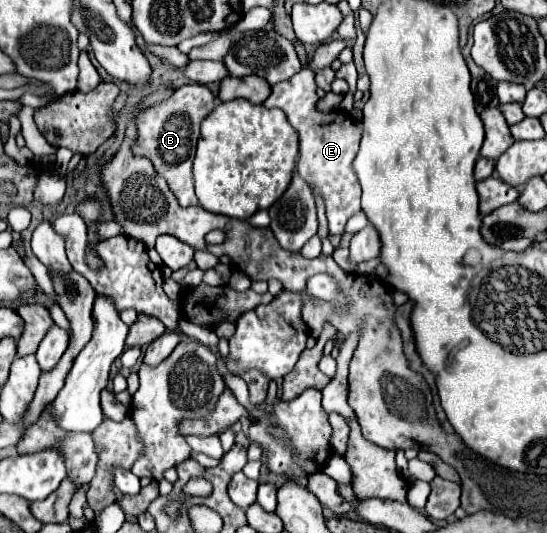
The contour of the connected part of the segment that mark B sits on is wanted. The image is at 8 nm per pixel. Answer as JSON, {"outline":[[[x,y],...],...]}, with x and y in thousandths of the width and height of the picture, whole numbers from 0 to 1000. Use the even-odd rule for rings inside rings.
{"outline":[[[346,156],[327,163],[302,193],[258,208],[247,220],[250,235],[250,265],[243,268],[243,291],[269,295],[287,325],[305,336],[309,355],[320,362],[324,377],[331,388],[346,388],[360,381],[356,358],[353,358],[353,287],[356,287],[356,268],[364,261],[364,235],[375,216],[382,216],[393,201],[393,182],[389,174],[367,159],[367,156]]]}

